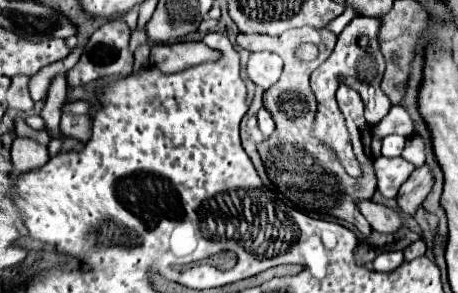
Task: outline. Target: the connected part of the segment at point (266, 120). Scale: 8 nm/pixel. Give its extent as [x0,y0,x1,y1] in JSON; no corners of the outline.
[257,108,275,138]

